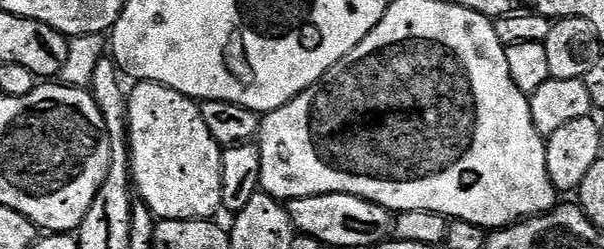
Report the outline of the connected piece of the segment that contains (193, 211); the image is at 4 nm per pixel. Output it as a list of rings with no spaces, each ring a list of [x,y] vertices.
[[[156,82],[134,83],[127,95],[127,133],[129,135],[129,149],[131,152],[131,176],[134,189],[138,197],[150,208],[159,220],[211,220],[216,217],[215,213],[223,210],[221,200],[221,160],[223,159],[224,147],[217,140],[213,140],[213,132],[209,132],[205,120],[201,120],[199,111],[200,103],[194,98],[186,98],[181,92],[171,90],[168,86],[162,86]]]

